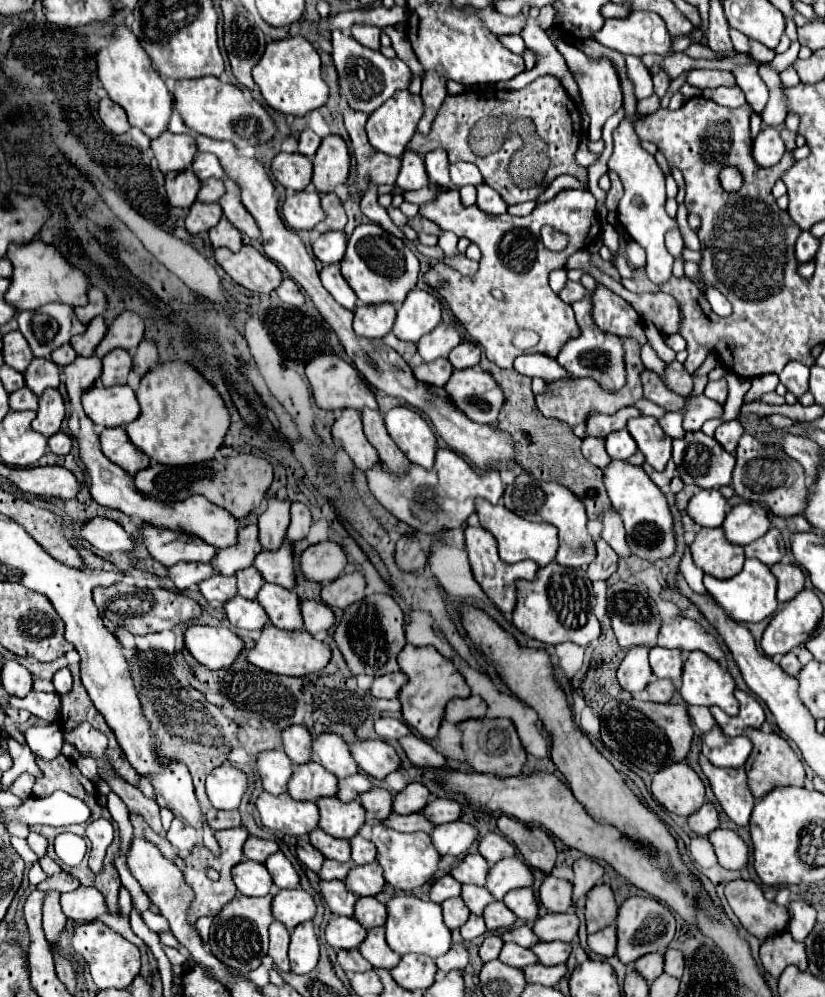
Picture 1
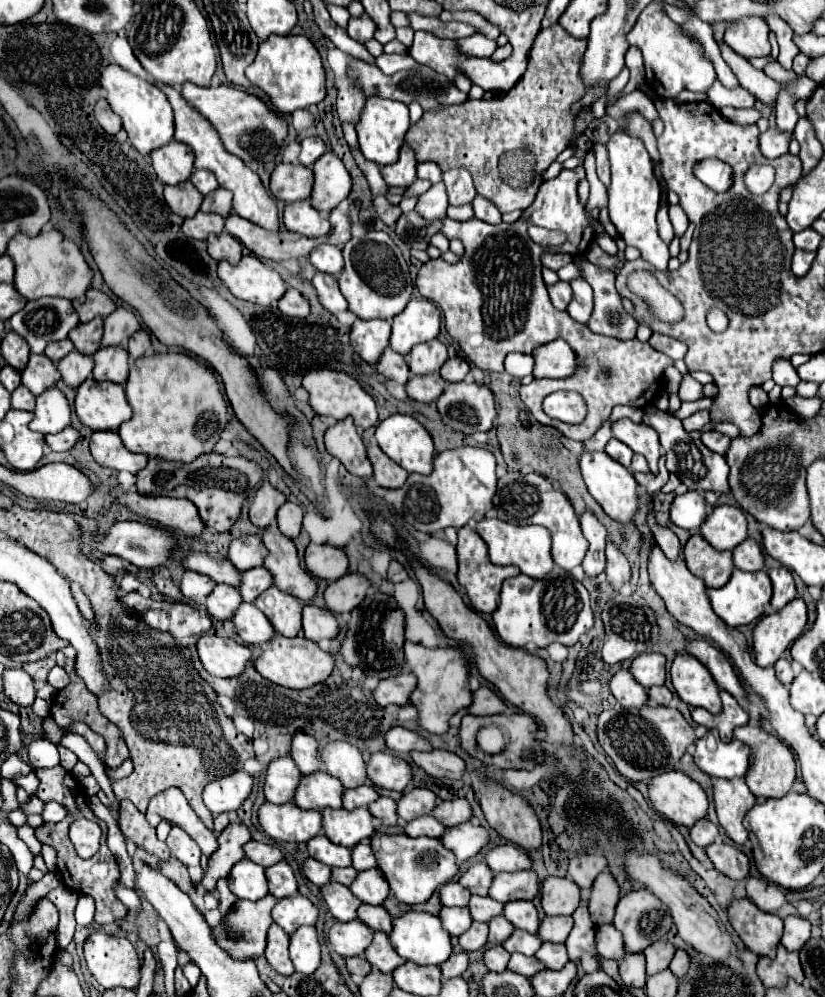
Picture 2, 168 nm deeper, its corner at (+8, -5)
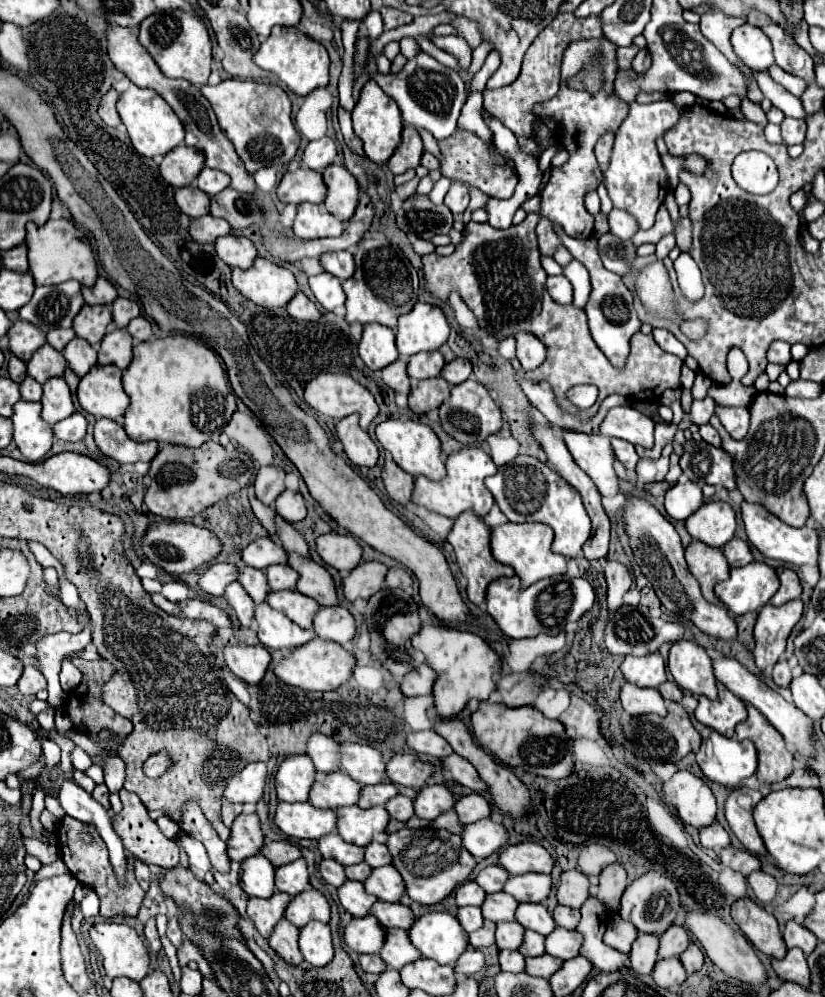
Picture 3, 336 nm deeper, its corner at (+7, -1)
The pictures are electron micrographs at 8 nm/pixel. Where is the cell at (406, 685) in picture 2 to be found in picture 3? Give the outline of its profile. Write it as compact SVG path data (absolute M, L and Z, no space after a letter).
M417 667L417 671L409 671L401 683L401 691L407 697L415 697L415 695L431 695L431 689L435 685L437 673L429 667Z

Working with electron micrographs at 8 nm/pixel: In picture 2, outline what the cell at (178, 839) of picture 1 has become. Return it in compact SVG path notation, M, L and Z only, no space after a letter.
M172 827L172 831L170 831L170 835L168 835L168 839L166 839L166 845L170 847L170 851L172 851L172 855L176 857L176 859L180 859L184 865L200 865L200 847L196 845L196 841L190 837L190 835L186 835L186 831L182 831L180 827Z

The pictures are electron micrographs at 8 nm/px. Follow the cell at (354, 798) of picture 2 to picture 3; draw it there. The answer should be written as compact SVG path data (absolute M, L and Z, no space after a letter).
M379 783L373 787L365 787L363 795L359 799L359 807L373 807L373 805L385 805L385 801L397 797L399 791L393 783Z

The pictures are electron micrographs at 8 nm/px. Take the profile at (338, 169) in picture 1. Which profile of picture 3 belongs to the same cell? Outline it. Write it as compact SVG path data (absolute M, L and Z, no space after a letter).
M331 165L323 171L323 179L329 189L325 209L341 221L351 219L359 201L359 185L355 177L343 165Z

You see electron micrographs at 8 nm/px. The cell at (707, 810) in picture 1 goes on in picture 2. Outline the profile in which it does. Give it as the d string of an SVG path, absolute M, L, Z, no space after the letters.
M698 819L694 827L690 827L690 839L700 847L710 845L716 837L718 837L718 827L710 819Z

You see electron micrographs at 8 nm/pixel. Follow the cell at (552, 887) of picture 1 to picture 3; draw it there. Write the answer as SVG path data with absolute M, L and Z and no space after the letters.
M579 869L565 871L559 881L557 899L561 905L579 909L589 899L589 879Z

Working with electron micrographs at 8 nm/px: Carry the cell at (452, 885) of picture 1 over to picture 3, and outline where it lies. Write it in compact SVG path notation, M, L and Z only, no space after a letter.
M465 881L457 891L455 891L455 899L459 907L465 905L481 905L485 901L485 891L475 883L475 881Z

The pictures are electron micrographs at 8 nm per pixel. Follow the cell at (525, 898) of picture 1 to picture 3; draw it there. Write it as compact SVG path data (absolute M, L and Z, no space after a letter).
M521 903L517 907L517 921L531 931L537 931L541 935L549 935L557 925L553 921L553 915L547 911L545 905L539 903Z

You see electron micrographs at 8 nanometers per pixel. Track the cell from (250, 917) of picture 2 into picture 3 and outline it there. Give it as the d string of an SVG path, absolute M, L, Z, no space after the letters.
M275 891L269 899L251 897L247 905L247 915L253 919L257 931L267 939L273 933L273 927L283 919L283 913L289 905L291 897L287 893Z

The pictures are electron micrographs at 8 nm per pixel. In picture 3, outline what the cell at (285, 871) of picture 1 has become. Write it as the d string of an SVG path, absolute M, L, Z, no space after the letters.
M297 859L295 863L277 867L275 887L277 887L277 891L283 891L283 893L287 893L291 897L295 897L301 891L305 891L309 887L307 861L305 859Z

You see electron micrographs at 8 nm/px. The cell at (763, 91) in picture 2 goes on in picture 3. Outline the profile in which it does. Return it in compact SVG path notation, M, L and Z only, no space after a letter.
M755 73L755 79L763 91L763 95L777 107L781 109L787 117L805 117L805 109L799 97L787 93L783 87L779 87L779 83L775 83L767 73Z

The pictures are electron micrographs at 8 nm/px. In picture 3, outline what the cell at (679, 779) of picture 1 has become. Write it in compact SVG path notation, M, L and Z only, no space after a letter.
M677 771L669 781L663 783L665 803L677 809L681 821L691 827L709 827L715 823L717 803L709 785L689 771Z

